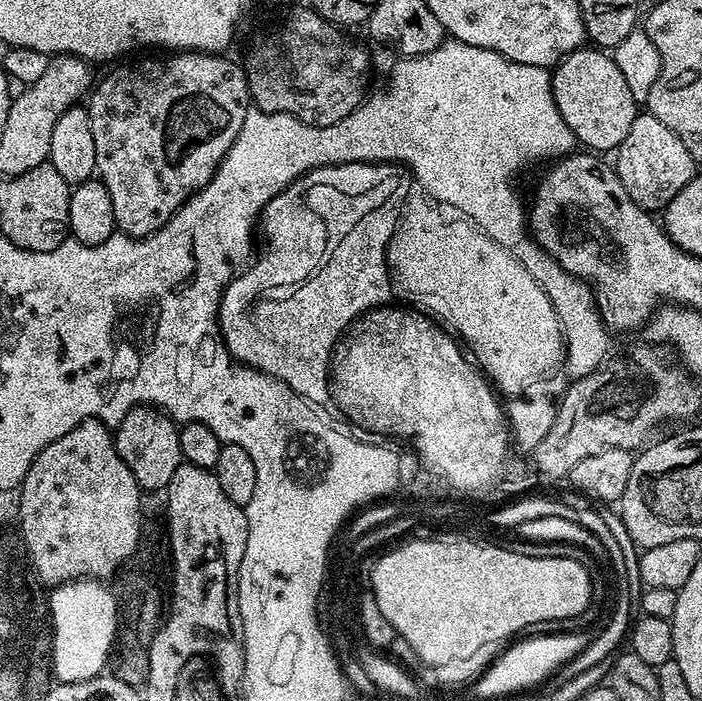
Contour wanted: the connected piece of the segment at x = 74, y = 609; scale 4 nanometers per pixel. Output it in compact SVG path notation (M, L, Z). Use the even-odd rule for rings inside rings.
M98 580L57 584L47 597L52 627L51 675L61 684L86 682L109 667L117 632L117 593Z

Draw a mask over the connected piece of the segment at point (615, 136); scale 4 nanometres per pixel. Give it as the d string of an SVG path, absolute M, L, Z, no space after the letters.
M585 46L561 60L551 69L550 75L558 114L562 114L577 141L596 154L608 154L619 148L626 134L630 134L630 126L634 126L638 101L630 94L630 86L622 70L618 70L615 59L607 51Z

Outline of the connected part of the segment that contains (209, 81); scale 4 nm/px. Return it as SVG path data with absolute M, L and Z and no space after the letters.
M172 52L165 56L168 56L165 60L144 60L129 68L114 69L91 89L86 100L90 130L94 134L95 175L110 190L117 229L137 238L166 226L194 193L211 182L250 110L245 69L227 60L227 55Z

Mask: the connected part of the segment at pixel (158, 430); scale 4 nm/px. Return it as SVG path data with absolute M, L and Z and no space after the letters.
M140 405L127 412L126 418L115 427L113 440L119 457L126 462L126 466L130 467L135 480L146 492L167 489L174 471L183 463L179 427L176 422L147 405Z

